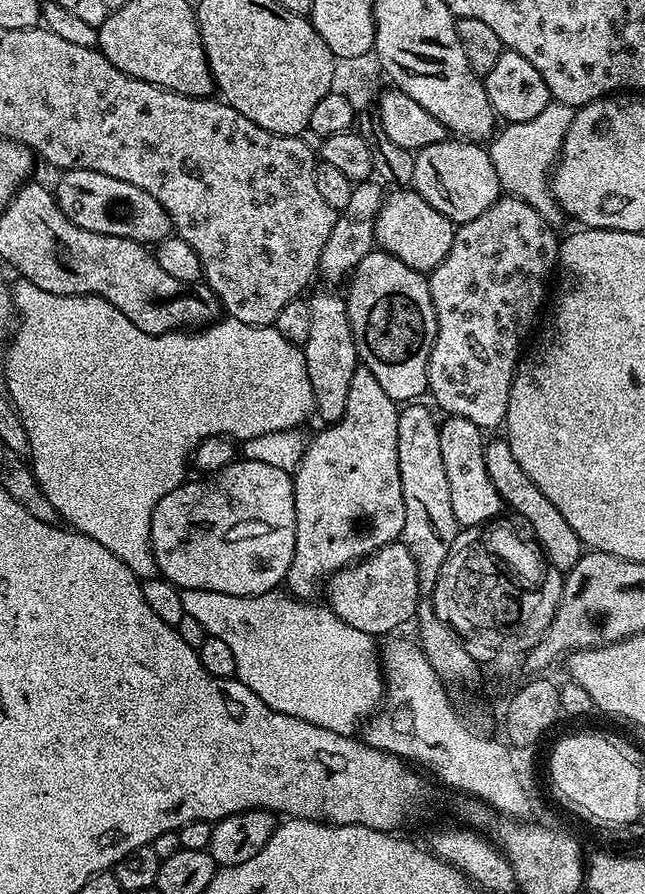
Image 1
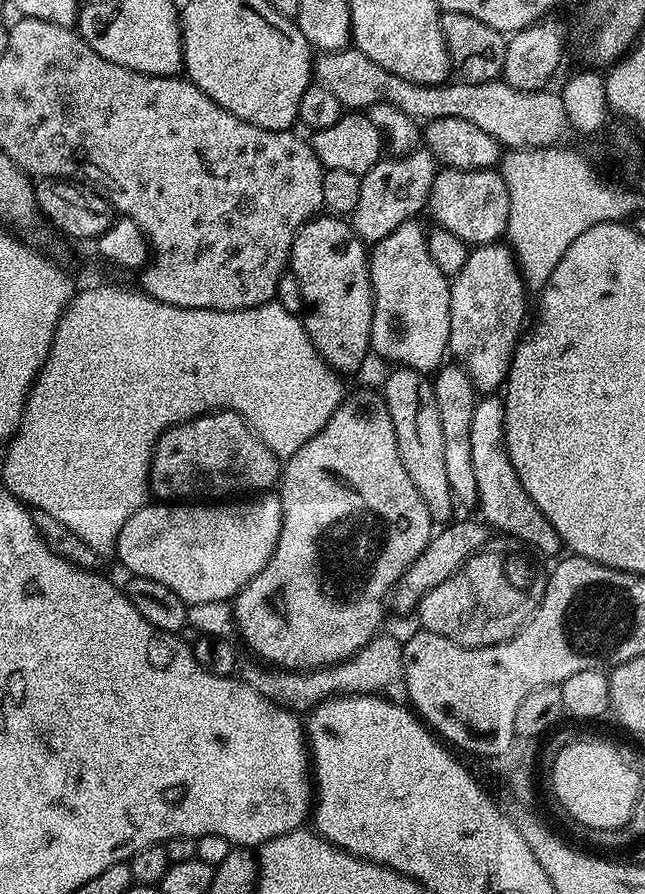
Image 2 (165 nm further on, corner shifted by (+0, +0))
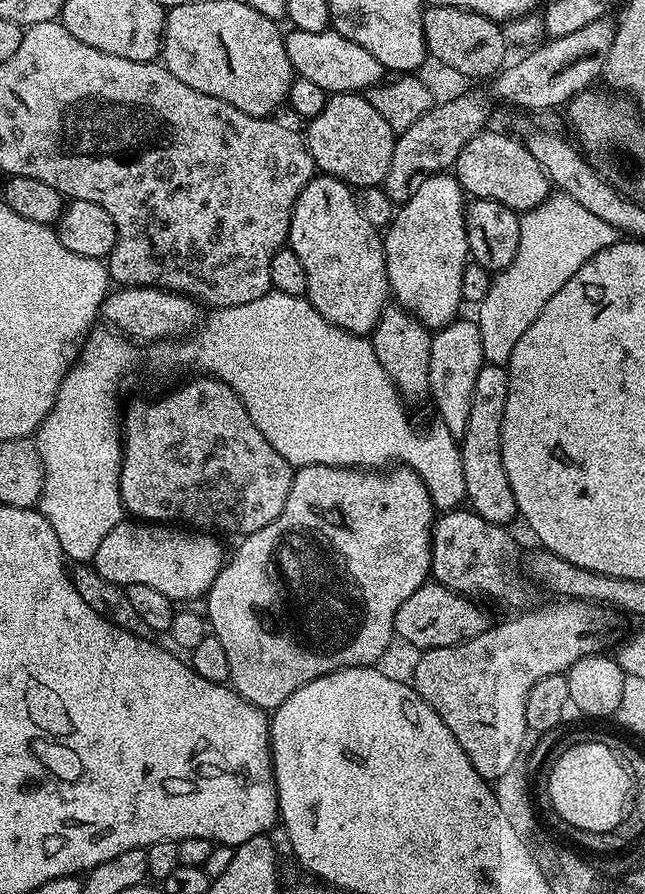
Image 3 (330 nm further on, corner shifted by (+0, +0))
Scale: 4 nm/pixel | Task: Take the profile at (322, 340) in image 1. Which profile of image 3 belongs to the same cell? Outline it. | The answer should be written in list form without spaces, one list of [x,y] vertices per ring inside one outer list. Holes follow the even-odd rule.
[[[313,175],[292,208],[287,247],[298,254],[306,269],[306,298],[314,310],[342,330],[371,334],[389,303],[390,289],[381,233],[362,218],[356,192],[333,176]]]

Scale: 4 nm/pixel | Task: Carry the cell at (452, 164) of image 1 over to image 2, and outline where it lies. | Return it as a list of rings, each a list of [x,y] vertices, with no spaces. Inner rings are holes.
[[[441,167],[437,171],[432,192],[428,196],[427,207],[430,212],[432,208],[432,216],[439,227],[450,230],[450,234],[462,238],[464,243],[469,246],[495,244],[508,231],[510,194],[506,190],[506,182],[500,176],[499,171],[490,168],[462,170],[461,168]]]

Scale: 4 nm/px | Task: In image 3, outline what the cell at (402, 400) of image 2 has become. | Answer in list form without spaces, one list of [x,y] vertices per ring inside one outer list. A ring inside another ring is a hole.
[[[399,306],[385,307],[383,314],[378,318],[376,328],[370,334],[374,354],[378,354],[378,362],[382,362],[382,370],[390,374],[401,397],[409,401],[425,399],[428,396],[432,337],[433,333],[424,327],[421,320],[411,316],[405,308]]]

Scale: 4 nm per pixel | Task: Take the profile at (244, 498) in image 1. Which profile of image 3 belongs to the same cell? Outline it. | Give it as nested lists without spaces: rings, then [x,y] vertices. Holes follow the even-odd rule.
[[[121,522],[98,546],[94,567],[111,584],[154,586],[173,602],[201,599],[220,572],[222,555],[215,538],[204,530],[185,530],[164,522]]]

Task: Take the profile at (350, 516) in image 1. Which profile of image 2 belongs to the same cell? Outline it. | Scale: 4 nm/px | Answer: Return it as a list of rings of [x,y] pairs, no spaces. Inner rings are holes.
[[[379,391],[356,392],[345,395],[344,400],[334,410],[330,422],[298,454],[287,457],[278,481],[278,495],[282,506],[282,530],[278,538],[278,546],[270,558],[270,562],[257,576],[234,597],[234,628],[248,648],[260,661],[268,666],[286,672],[314,672],[317,668],[326,668],[350,659],[362,650],[381,631],[380,623],[384,620],[384,599],[399,584],[408,569],[426,550],[434,535],[434,521],[422,494],[410,482],[410,474],[406,474],[406,466],[402,466],[402,457],[398,455],[398,442],[394,438],[394,422],[390,422],[390,410],[386,410],[386,402]]]

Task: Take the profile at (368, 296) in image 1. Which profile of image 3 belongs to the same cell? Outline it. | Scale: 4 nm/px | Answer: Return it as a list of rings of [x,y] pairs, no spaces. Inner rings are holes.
[[[437,172],[426,178],[409,200],[395,209],[391,224],[383,233],[384,257],[390,296],[399,307],[405,308],[411,316],[416,316],[429,330],[444,328],[457,319],[459,308],[462,308],[462,278],[464,268],[470,262],[468,239],[466,238],[466,193],[456,181],[455,175],[448,172]]]

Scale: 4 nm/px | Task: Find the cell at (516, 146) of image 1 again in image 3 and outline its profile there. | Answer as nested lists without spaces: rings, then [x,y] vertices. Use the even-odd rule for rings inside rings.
[[[563,194],[549,195],[547,200],[520,216],[518,230],[518,254],[514,262],[493,275],[490,282],[490,294],[482,298],[478,314],[474,319],[482,334],[482,354],[490,364],[507,365],[518,338],[530,330],[534,318],[542,314],[542,306],[594,258],[611,244],[617,243],[618,233],[610,222],[590,214],[590,210],[578,206],[574,198]]]

